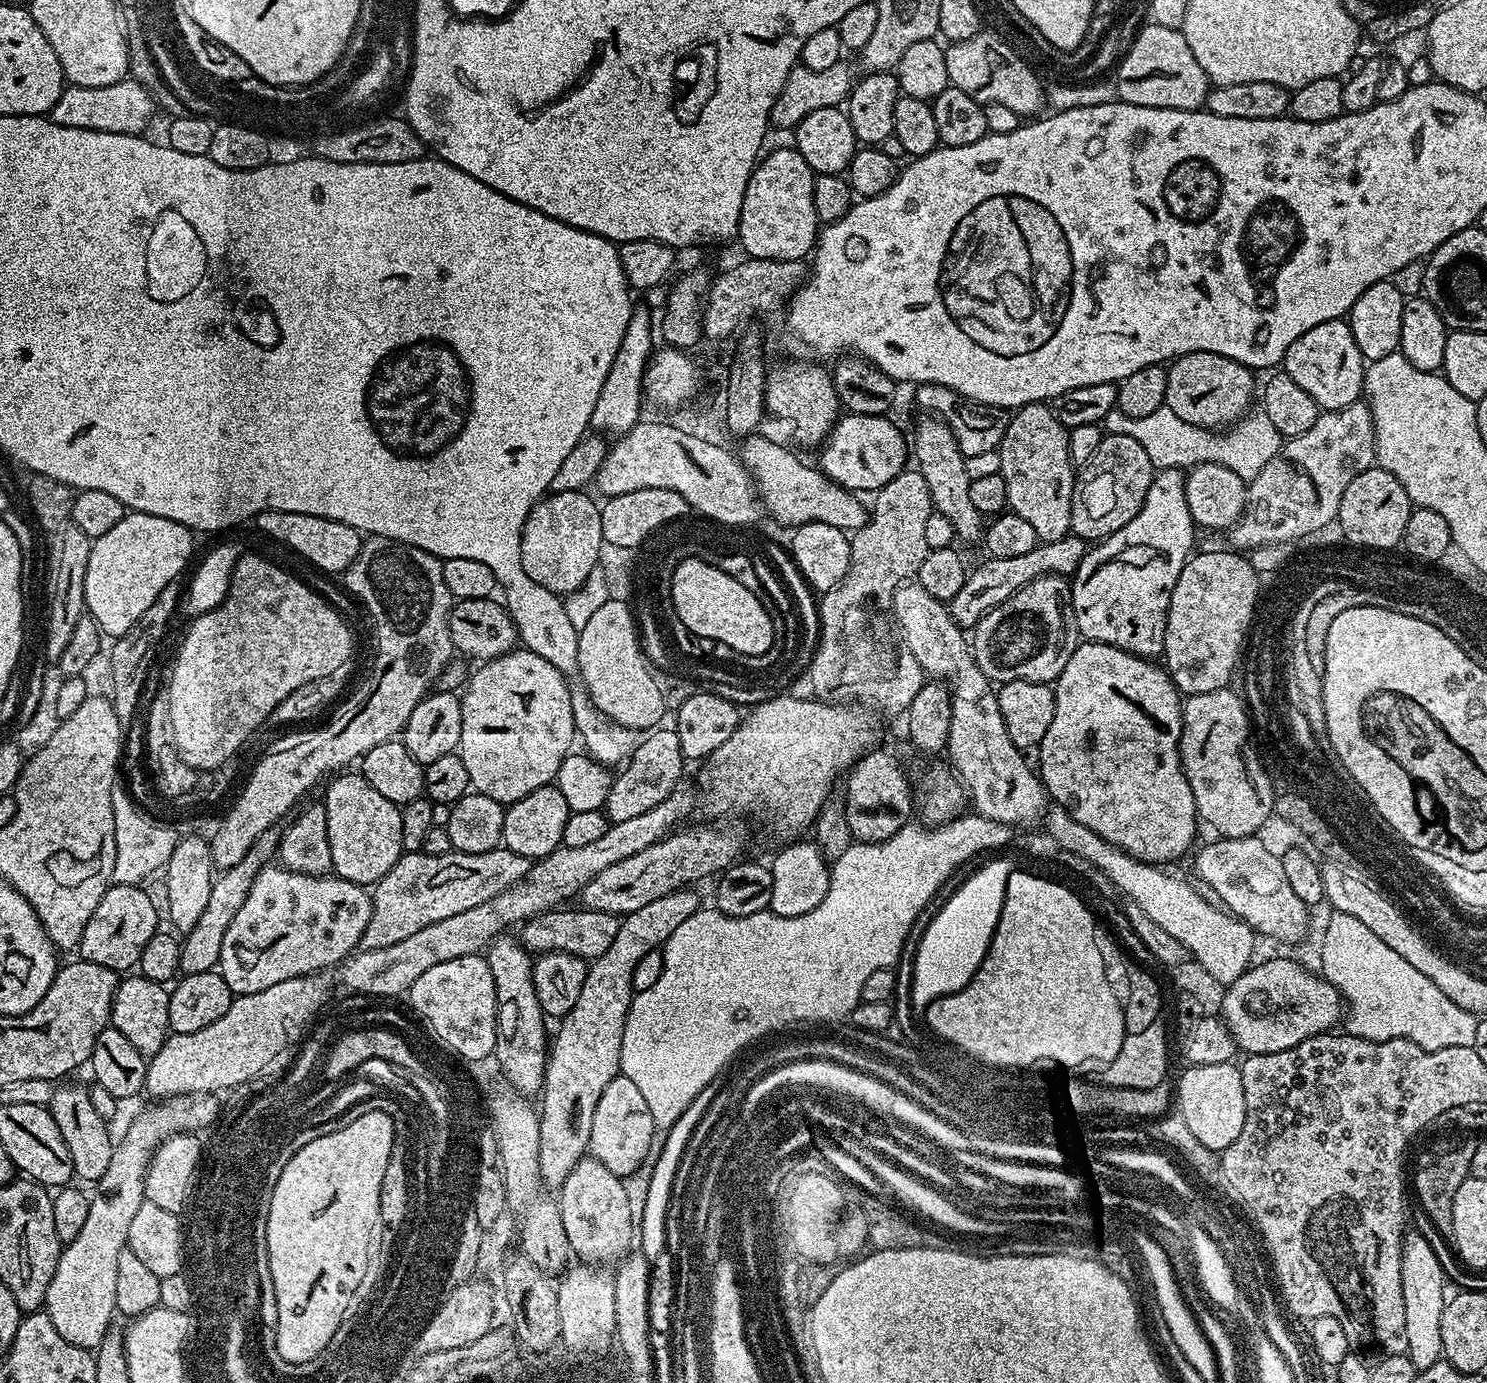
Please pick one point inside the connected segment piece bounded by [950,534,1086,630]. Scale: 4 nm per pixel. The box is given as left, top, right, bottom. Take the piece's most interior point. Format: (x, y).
(990, 584)

